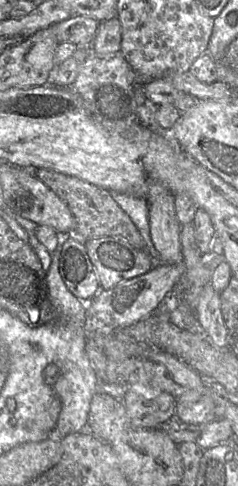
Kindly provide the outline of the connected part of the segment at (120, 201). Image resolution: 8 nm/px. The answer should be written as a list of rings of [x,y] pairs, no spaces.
[[[108,190],[115,202],[130,217],[145,242],[145,250],[157,262],[157,251],[151,240],[149,208],[145,197]]]

